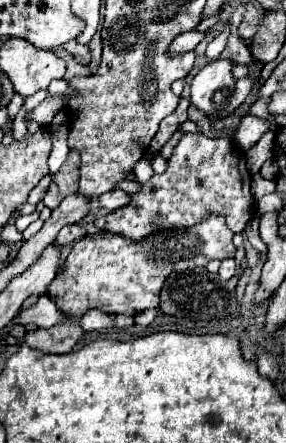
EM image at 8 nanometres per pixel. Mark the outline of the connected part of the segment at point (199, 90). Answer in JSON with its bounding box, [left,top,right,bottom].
[192,58,236,114]

